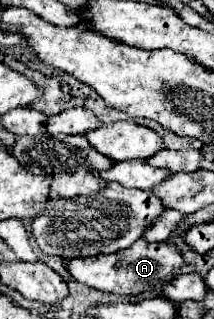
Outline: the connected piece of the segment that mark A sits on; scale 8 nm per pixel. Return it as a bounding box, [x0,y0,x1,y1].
[67,239,185,297]

